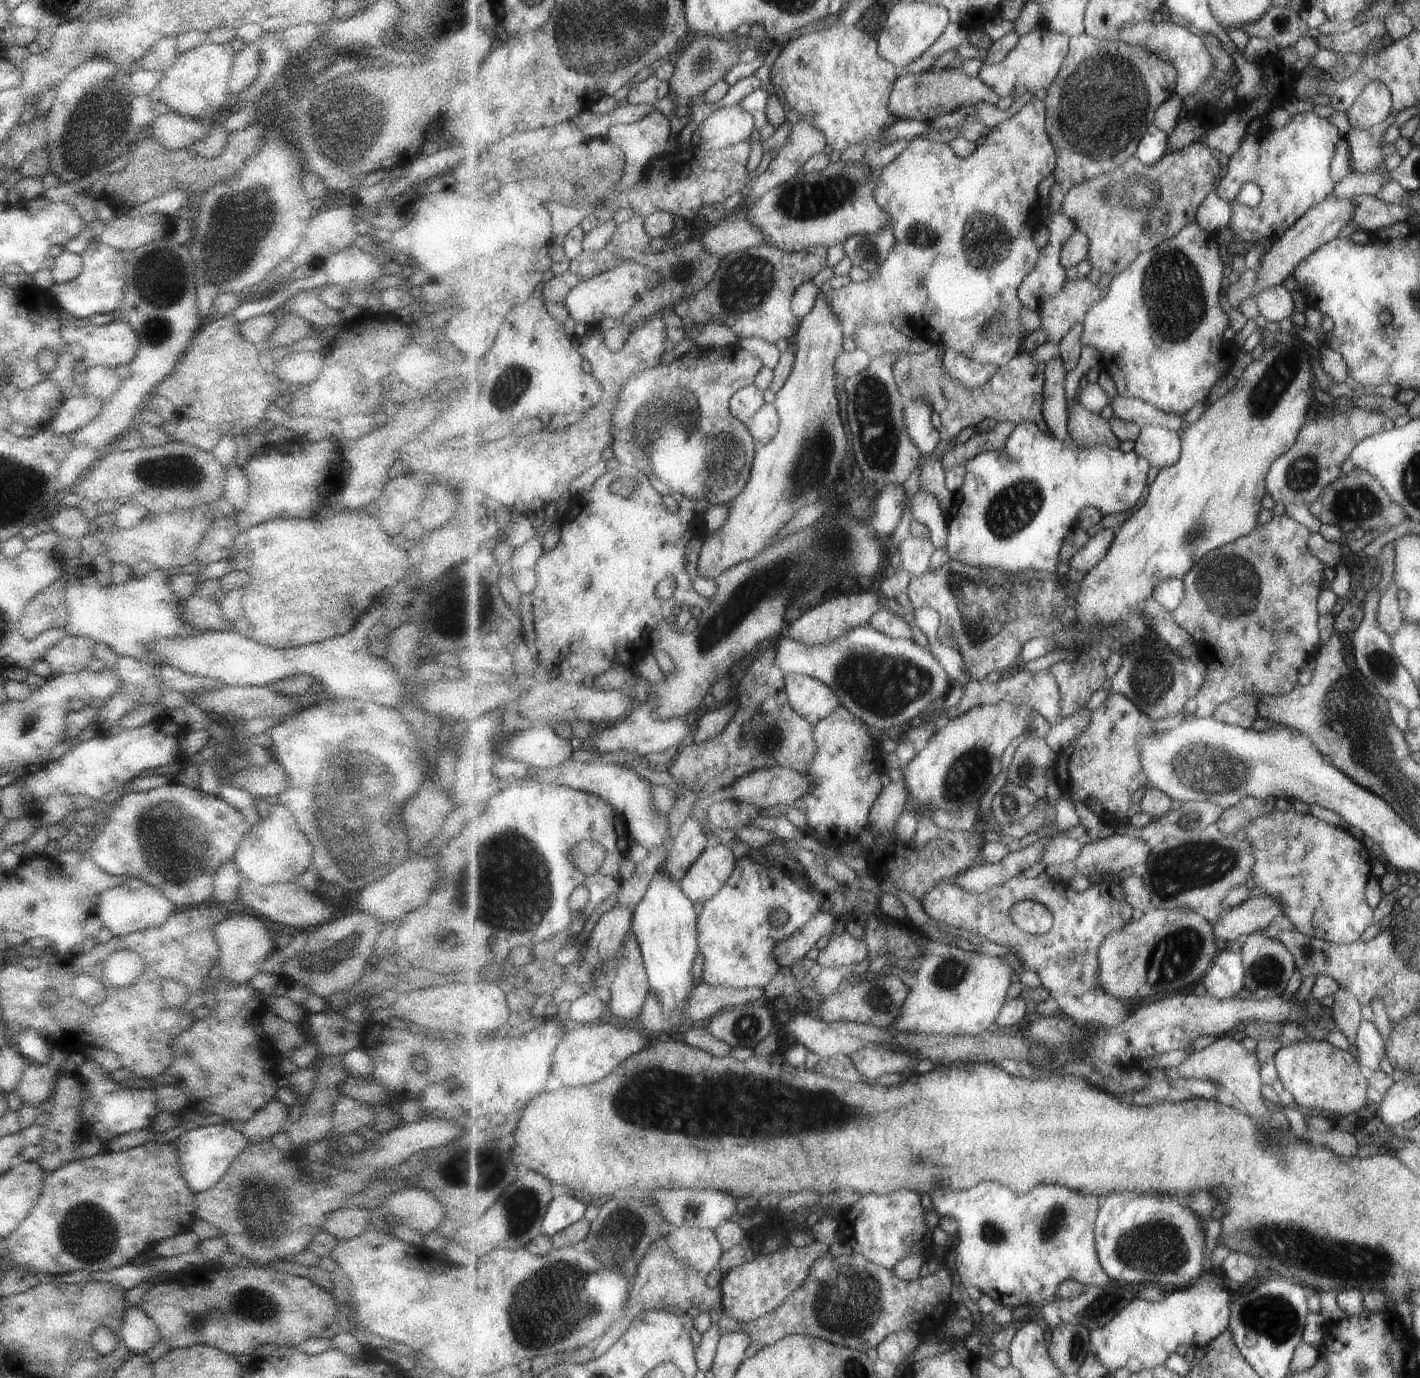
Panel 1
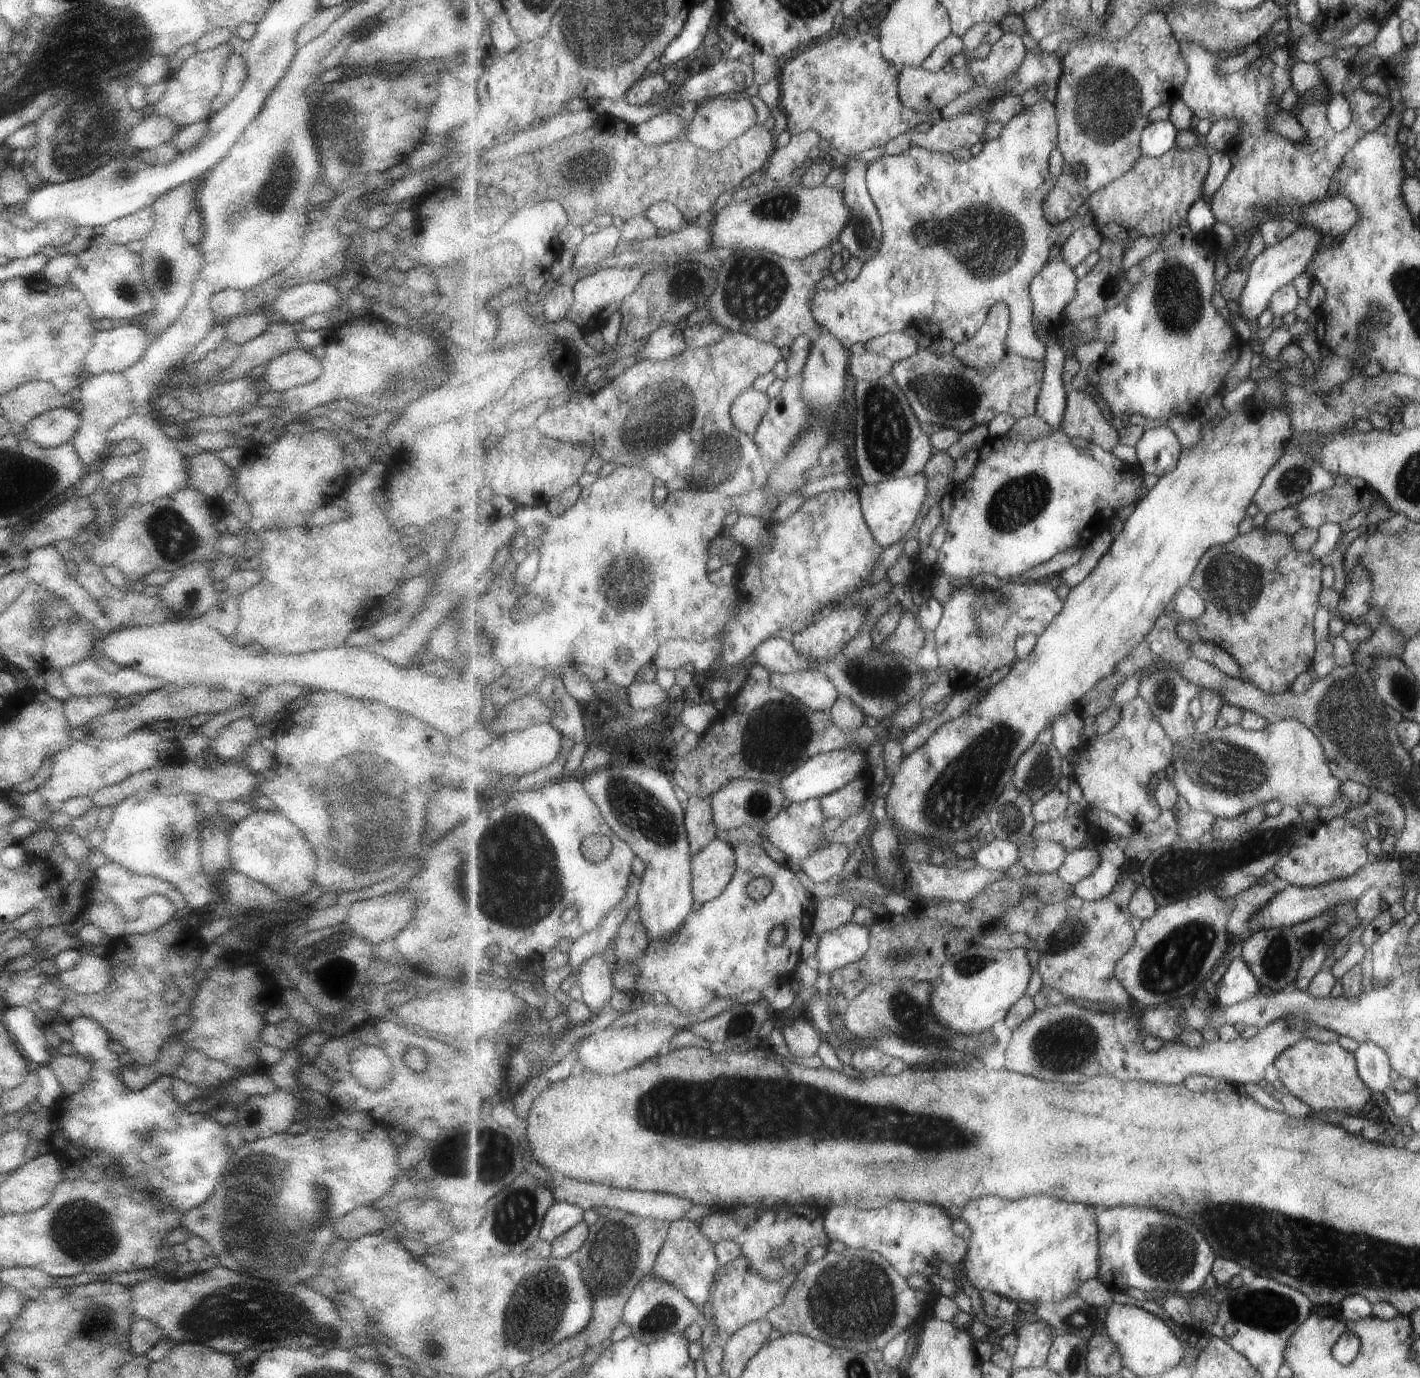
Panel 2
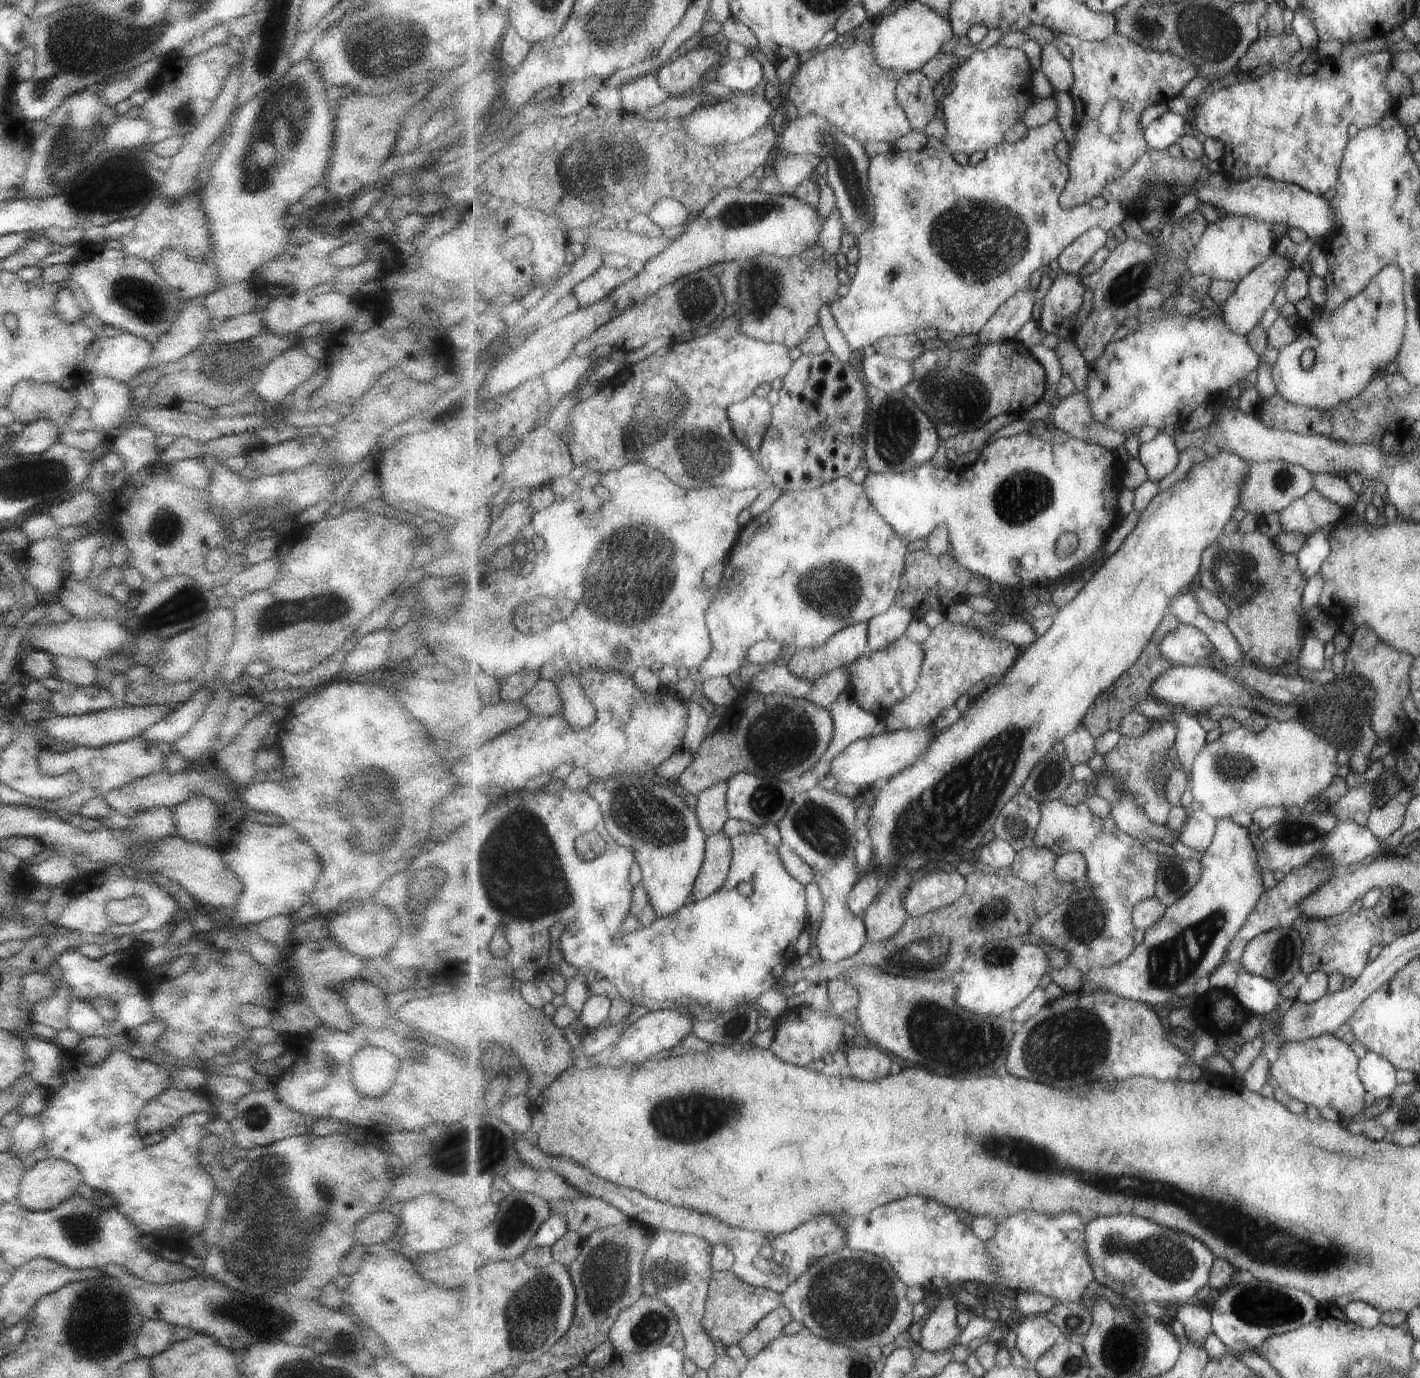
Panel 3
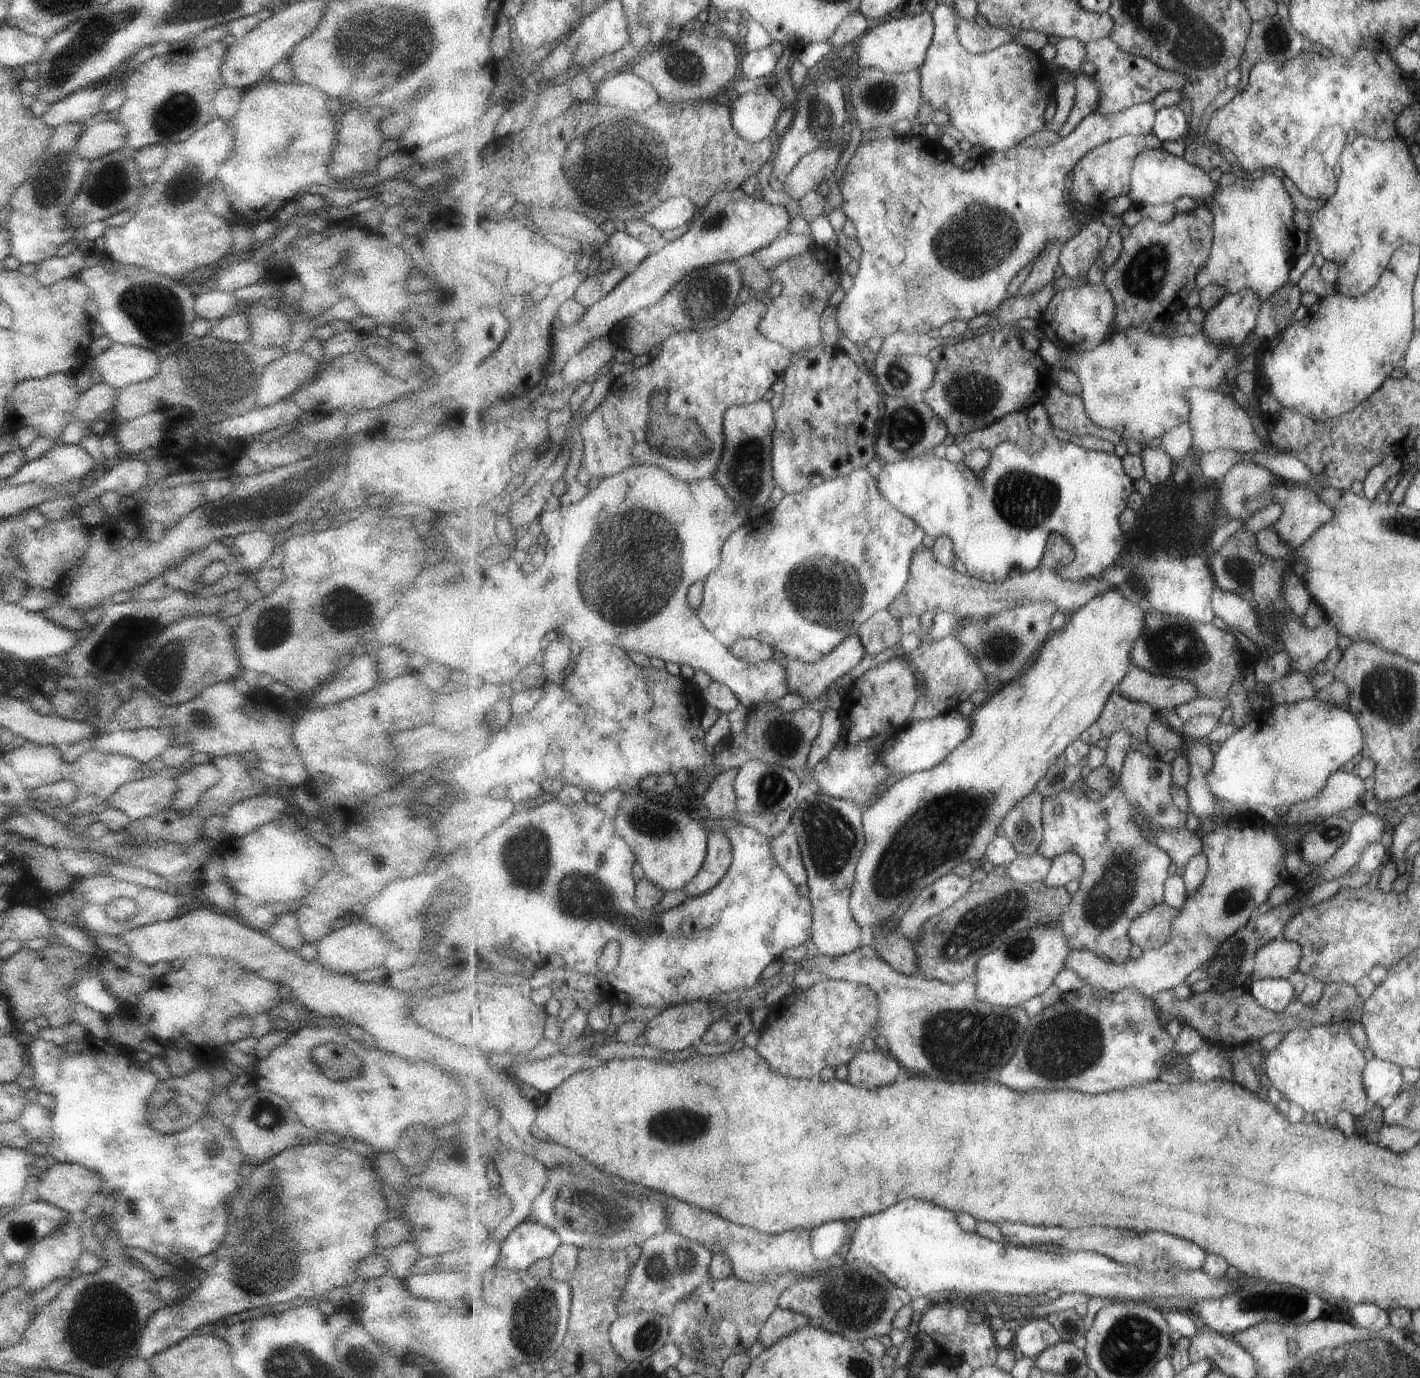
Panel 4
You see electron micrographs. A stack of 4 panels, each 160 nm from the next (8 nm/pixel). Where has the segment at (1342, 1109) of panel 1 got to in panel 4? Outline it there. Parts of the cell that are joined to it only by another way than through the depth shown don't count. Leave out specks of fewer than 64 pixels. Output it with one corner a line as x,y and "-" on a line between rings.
1341,1023
1313,1026
1313,1028
1297,1028
1284,1036
1284,1040
1269,1054
1262,1056
1262,1068
1266,1076
1280,1094
1291,1102
1297,1102
1305,1108
1307,1114
1327,1112
1329,1118
1339,1112
1351,1112
1353,1116
1363,1116
1365,1112
1373,1112
1373,1102
1369,1101
1364,1084
1364,1071
1367,1058
1356,1041
1349,1036
1349,1031

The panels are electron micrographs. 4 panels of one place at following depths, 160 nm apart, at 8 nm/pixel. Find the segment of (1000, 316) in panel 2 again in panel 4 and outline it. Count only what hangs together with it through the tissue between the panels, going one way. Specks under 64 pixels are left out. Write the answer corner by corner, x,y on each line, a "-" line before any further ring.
1065,240
1063,242
1053,242
1049,244
1049,250
1032,266
1030,275
1025,279
1019,290
1013,295
1029,296
1029,294
1037,294
1041,292
1047,284
1051,284
1055,280
1055,272
1057,266
1060,266
1060,255
1065,248

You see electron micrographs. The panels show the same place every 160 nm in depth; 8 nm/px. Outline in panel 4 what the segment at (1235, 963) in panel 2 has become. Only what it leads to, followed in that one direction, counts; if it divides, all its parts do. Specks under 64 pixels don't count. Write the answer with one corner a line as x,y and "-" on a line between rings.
1253,979
1247,987
1261,1009
1282,1012
1298,999
1295,986
1286,979

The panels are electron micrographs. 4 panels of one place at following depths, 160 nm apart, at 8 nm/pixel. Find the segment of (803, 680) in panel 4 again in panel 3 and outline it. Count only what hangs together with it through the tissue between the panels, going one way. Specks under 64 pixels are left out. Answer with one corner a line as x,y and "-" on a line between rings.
869,622
853,624
837,632
820,648
799,648
786,664
796,676
820,680
825,672
856,663
868,652

